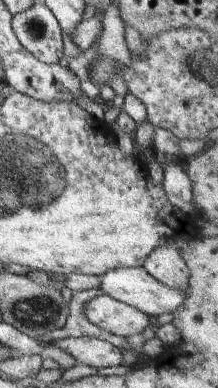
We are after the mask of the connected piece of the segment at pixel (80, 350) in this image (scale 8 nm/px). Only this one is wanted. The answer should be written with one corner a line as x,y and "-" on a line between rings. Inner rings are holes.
66,337
57,340
55,344
67,354
71,354
78,364
93,368
119,366
123,362
122,349
97,337

